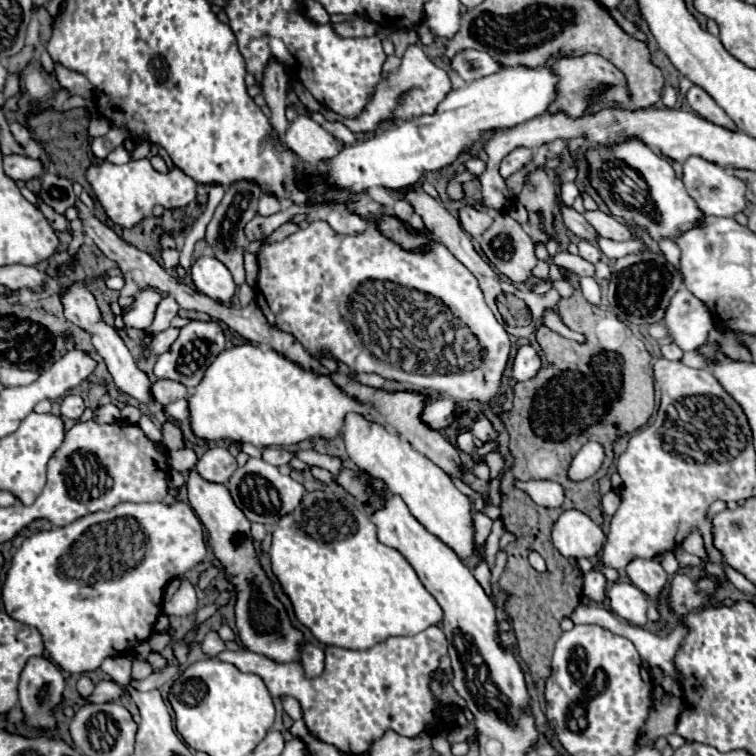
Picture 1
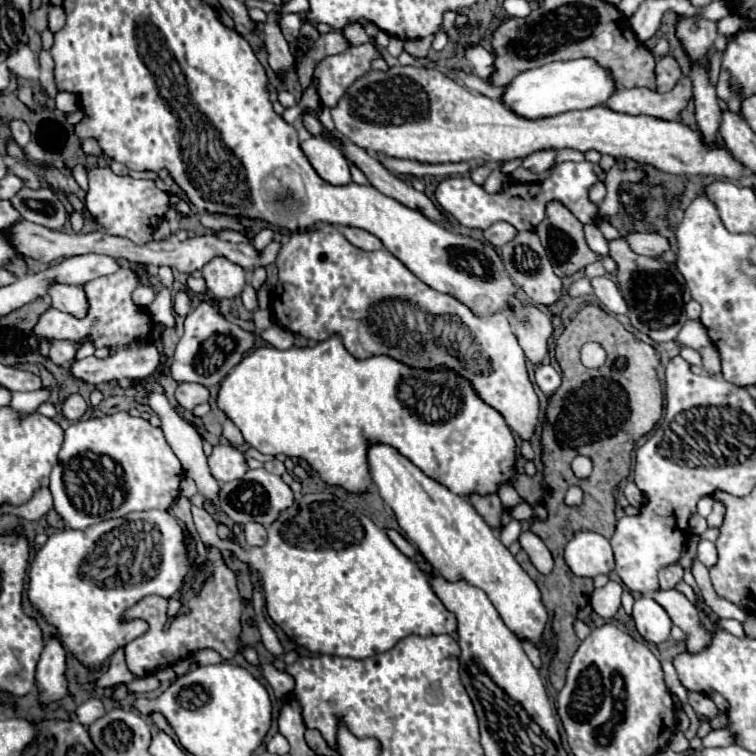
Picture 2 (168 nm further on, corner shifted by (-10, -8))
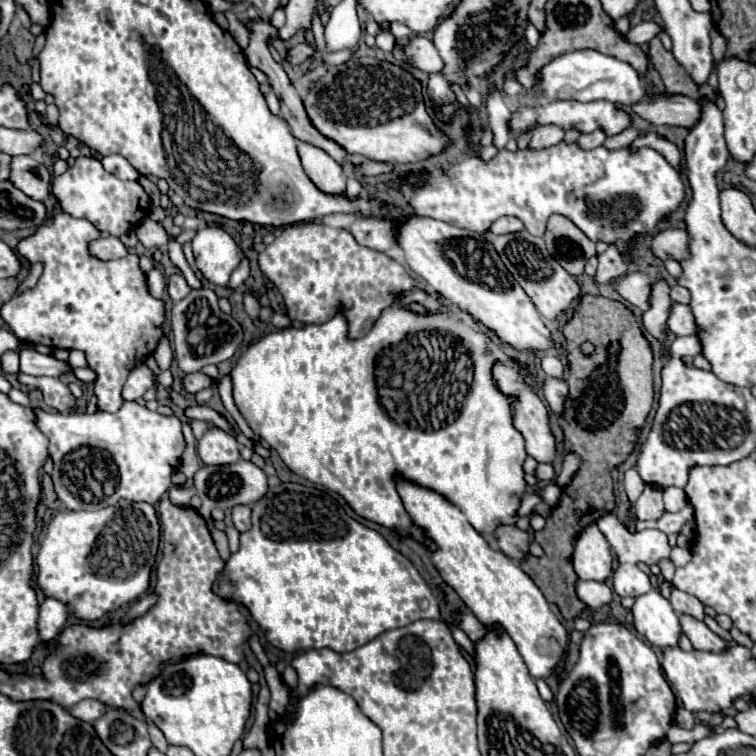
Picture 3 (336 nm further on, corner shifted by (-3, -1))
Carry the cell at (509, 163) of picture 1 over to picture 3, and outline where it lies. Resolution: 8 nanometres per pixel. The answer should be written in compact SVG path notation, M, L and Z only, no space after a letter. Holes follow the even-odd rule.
M537 127L531 133L531 141L529 141L529 149L547 149L551 145L557 145L563 139L565 131L559 131L559 127Z

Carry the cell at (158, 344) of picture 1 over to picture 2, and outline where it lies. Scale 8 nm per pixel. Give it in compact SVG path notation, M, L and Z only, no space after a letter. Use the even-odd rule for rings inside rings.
M148 342L146 346L120 350L118 354L102 360L90 356L90 358L72 362L70 374L76 380L92 386L100 386L102 382L108 382L112 378L142 380L154 374L154 370L158 368L158 360L160 360L158 350L154 348L152 342Z

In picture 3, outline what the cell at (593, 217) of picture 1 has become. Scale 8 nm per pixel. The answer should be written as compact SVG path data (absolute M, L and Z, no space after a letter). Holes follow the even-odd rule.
M663 229L657 235L653 235L651 241L651 251L655 257L659 257L661 261L671 257L671 259L685 259L687 257L687 231L683 229Z

